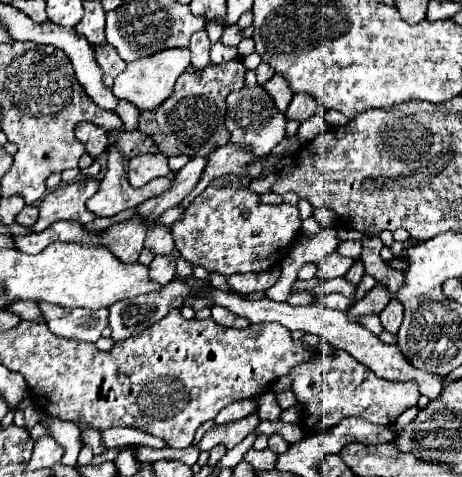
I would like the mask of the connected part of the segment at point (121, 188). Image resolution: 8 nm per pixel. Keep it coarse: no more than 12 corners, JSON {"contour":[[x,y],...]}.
{"contour":[[110,132],[108,172],[86,202],[96,216],[122,210],[166,192],[174,178],[154,178],[140,188],[120,176],[120,154]]}

